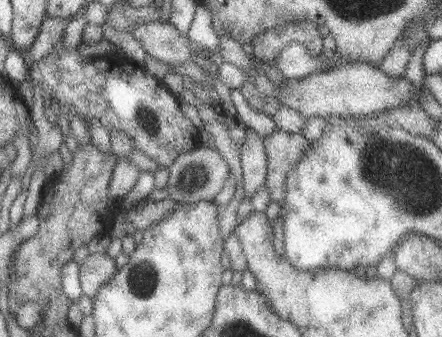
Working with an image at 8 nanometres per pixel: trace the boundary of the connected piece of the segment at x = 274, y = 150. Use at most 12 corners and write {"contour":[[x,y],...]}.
{"contour":[[275,130],[263,139],[264,188],[271,202],[283,195],[284,175],[309,151],[300,133]]}

